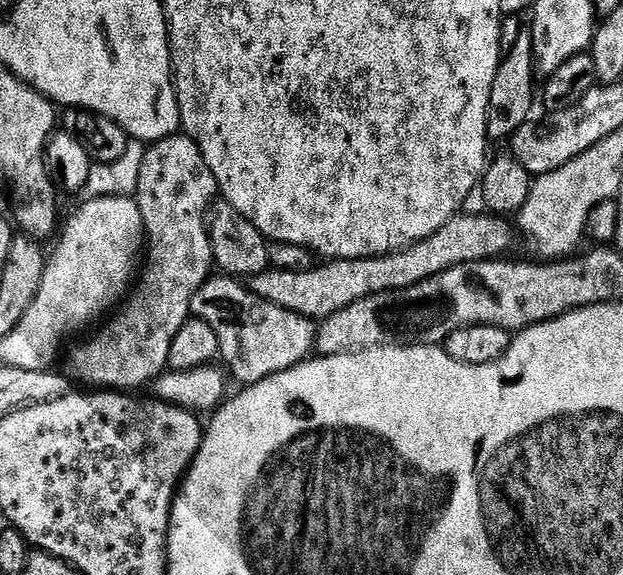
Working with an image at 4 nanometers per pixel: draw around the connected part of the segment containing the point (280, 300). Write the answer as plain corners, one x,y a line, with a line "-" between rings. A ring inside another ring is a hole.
492,212
465,213
458,213
457,217
447,220
439,232
419,240
405,250
397,250
394,254
355,260
335,258
322,261
314,265
313,269
303,272
270,268
248,279
247,285
250,290
263,296
263,300
279,304
279,308
287,308
291,312
299,312
299,316
320,320
339,312
339,308
347,308
347,304
355,304
355,300
363,300
363,296
411,288
411,284
431,280
431,276
439,276
439,272
447,272
447,268
466,266
472,262
488,262
508,255
505,253
513,246
513,230
515,234
512,221

